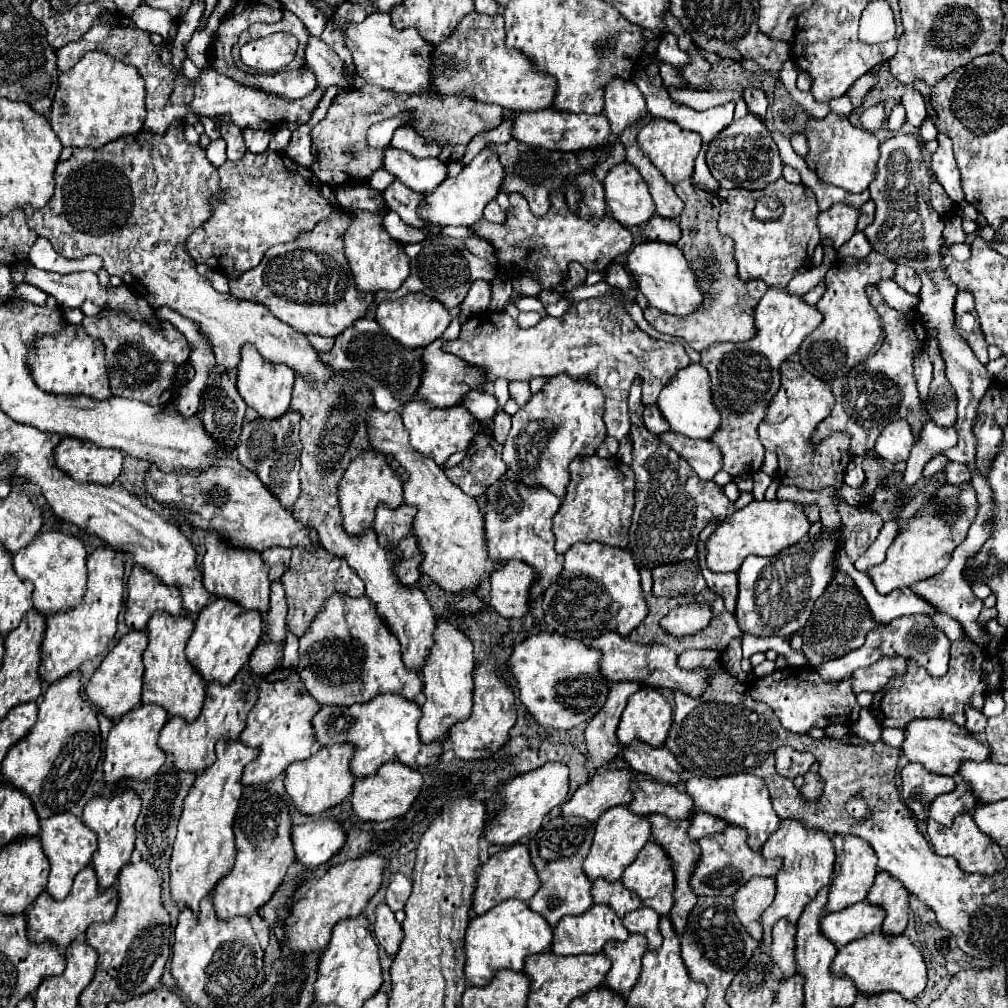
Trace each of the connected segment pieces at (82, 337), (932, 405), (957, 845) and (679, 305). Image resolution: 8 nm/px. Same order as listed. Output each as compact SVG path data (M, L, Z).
M67 324L55 336L41 336L31 344L29 354L25 356L25 364L35 380L35 384L45 392L55 394L85 394L95 400L105 400L111 396L107 382L107 366L105 366L105 346L99 338L93 338L85 332L85 328Z
M931 338L927 340L927 354L933 362L933 382L929 386L929 400L925 404L931 420L937 426L955 426L957 420L957 398L955 398L955 390L949 384L947 376L945 376L945 362L941 360L939 354L939 346L935 344L937 340Z
M959 814L953 822L953 826L931 826L931 820L927 822L927 834L931 838L931 844L935 848L935 852L939 856L951 856L959 862L961 870L965 872L975 872L975 874L995 874L997 870L1001 870L1001 866L1005 866L1005 854L1003 850L985 834L979 832L979 828L973 822L971 814Z
M643 242L635 246L631 254L627 254L625 270L629 274L637 274L637 284L641 286L641 292L647 296L649 304L661 312L687 316L703 304L703 290L699 288L699 278L677 246L665 246L663 242Z

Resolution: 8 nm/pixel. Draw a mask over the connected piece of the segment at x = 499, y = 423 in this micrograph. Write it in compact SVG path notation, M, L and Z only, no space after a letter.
M499 412L499 414L495 416L495 426L493 426L493 436L495 436L495 440L497 440L499 444L503 444L505 438L507 438L507 434L509 434L509 430L511 430L511 416L505 414L505 412Z

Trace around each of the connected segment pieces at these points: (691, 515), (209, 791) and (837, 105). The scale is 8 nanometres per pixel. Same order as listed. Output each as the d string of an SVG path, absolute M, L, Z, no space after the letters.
M635 378L629 396L631 430L629 440L633 444L631 470L635 472L635 514L629 530L629 550L635 564L641 568L653 568L659 564L673 564L691 560L697 554L697 536L711 522L723 522L729 518L729 500L723 488L715 482L701 482L693 468L671 448L667 448L657 436L653 436L643 424L641 404L641 378Z
M241 740L217 742L215 762L201 772L183 804L183 814L177 824L177 840L171 856L171 894L179 906L189 906L197 910L201 898L209 894L217 882L229 874L235 862L235 838L233 838L233 818L241 798L241 776L245 764L257 758L257 748L245 746Z
M841 96L841 98L835 98L833 102L829 102L831 104L831 110L835 112L835 114L849 114L851 110L853 110L853 102L851 102L851 98L847 98L847 96Z

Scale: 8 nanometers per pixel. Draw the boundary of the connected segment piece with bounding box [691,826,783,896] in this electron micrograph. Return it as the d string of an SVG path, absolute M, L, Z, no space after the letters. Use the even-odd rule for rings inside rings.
M729 826L725 834L713 834L699 840L701 858L691 876L693 890L699 896L733 896L743 884L753 876L775 876L781 870L781 858L767 860L761 852L755 852L747 846L747 830L741 826Z

